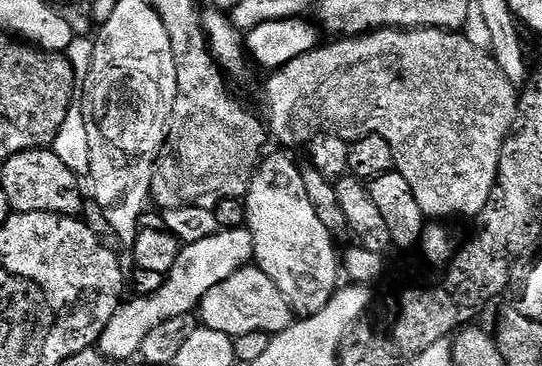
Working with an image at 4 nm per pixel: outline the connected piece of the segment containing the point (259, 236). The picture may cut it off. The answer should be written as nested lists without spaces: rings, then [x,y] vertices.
[[[266,154],[262,158],[257,173],[249,182],[249,191],[245,194],[245,227],[253,238],[252,262],[283,293],[290,307],[298,316],[304,317],[319,313],[327,301],[339,290],[337,283],[337,271],[339,275],[339,251],[335,244],[335,236],[319,221],[315,208],[311,206],[311,200],[307,197],[307,188],[303,185],[301,167],[293,164],[285,155]]]

